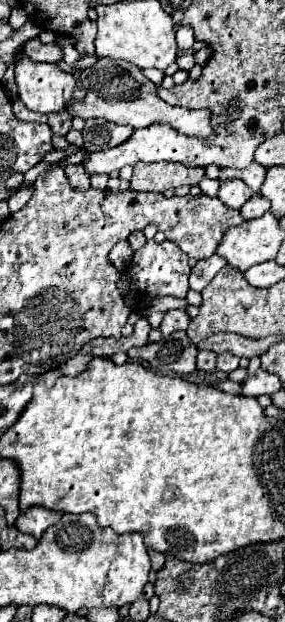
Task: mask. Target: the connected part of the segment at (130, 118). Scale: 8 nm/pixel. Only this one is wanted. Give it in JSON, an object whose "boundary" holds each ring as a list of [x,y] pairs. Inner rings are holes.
{"boundary":[[[101,58],[95,66],[83,70],[81,84],[87,88],[87,96],[83,100],[69,102],[69,106],[65,108],[73,116],[79,116],[83,120],[105,118],[115,124],[131,124],[133,128],[145,128],[153,122],[165,122],[187,136],[209,136],[213,132],[209,110],[187,110],[169,106],[157,96],[157,86],[141,76],[141,72],[125,60]]]}

